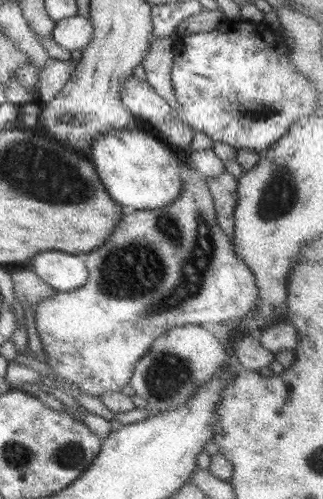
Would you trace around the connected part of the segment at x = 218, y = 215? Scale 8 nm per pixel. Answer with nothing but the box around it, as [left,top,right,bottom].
[205,171,237,241]

